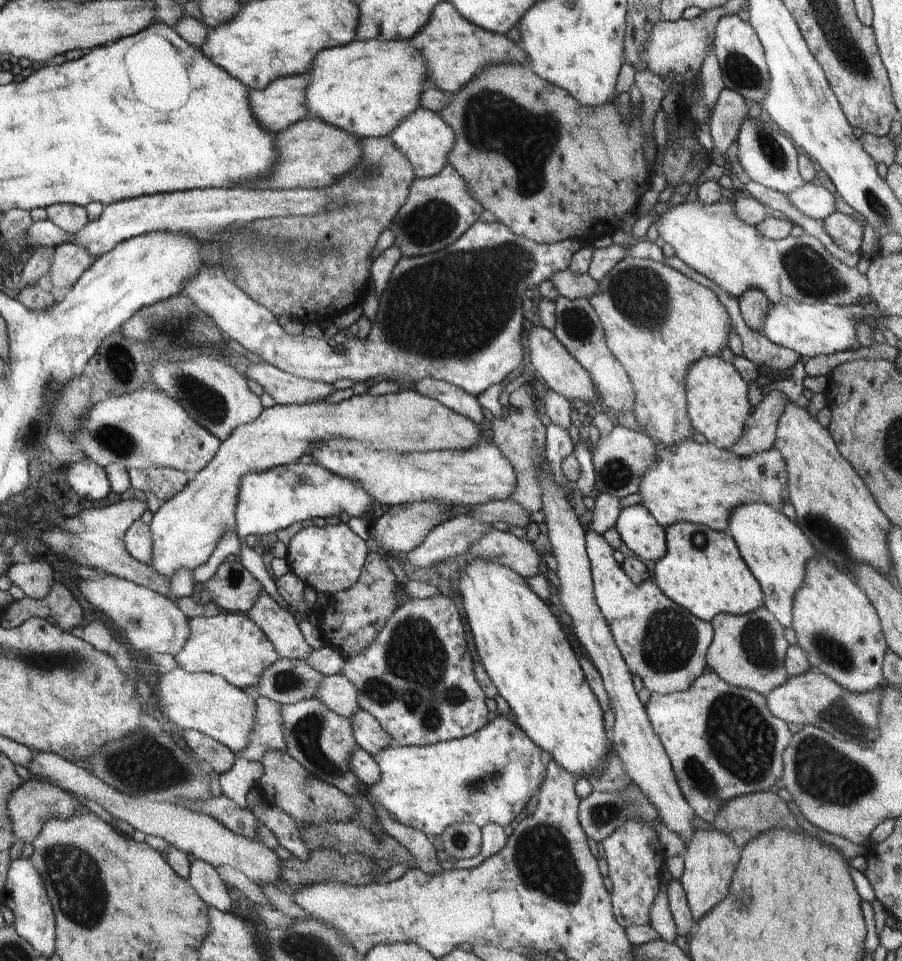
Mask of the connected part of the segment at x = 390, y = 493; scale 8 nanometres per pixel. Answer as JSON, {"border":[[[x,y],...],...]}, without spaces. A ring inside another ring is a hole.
{"border":[[[482,433],[474,448],[426,452],[392,452],[376,450],[352,438],[332,438],[312,442],[310,456],[314,464],[328,472],[356,482],[380,508],[398,504],[414,504],[426,500],[444,502],[448,506],[479,506],[488,502],[507,501],[516,488],[516,472],[490,440],[490,433]]]}

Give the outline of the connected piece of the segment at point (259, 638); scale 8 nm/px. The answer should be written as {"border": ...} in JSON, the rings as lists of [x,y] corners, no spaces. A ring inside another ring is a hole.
{"border":[[[243,613],[218,614],[217,616],[195,616],[188,618],[188,640],[180,654],[174,659],[188,673],[209,673],[222,676],[232,686],[254,688],[260,682],[262,672],[281,658],[264,632]]]}

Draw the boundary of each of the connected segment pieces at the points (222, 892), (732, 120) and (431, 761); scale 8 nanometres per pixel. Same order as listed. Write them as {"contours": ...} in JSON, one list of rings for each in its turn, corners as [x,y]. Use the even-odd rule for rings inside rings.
{"contours":[[[[194,860],[190,866],[187,882],[208,907],[213,907],[220,912],[230,912],[232,900],[227,886],[210,864],[204,860]]],[[[728,88],[722,90],[707,123],[710,126],[714,148],[722,156],[736,141],[738,130],[742,122],[751,114],[752,109],[753,106],[746,102],[738,92]]],[[[498,713],[497,718],[494,718],[492,722],[489,722],[488,725],[485,725],[484,728],[466,736],[465,738],[450,740],[447,742],[440,742],[434,745],[427,746],[410,746],[406,747],[405,745],[397,745],[393,743],[392,745],[386,746],[382,752],[378,752],[376,756],[372,756],[374,762],[378,764],[378,770],[380,770],[380,780],[372,786],[365,787],[365,793],[370,794],[380,806],[384,806],[400,824],[414,828],[425,835],[442,835],[444,830],[447,830],[450,827],[450,824],[454,822],[470,822],[476,824],[480,829],[486,824],[498,824],[502,829],[506,826],[510,826],[518,814],[520,814],[522,808],[530,807],[531,805],[528,801],[532,798],[534,792],[538,791],[542,780],[544,780],[544,774],[546,773],[546,766],[542,762],[542,750],[526,736],[526,734],[511,721],[510,716],[503,716]]]]}

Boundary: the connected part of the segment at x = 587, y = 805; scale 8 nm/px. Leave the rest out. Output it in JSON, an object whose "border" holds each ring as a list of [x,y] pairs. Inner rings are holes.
{"border":[[[628,782],[628,786],[620,792],[599,792],[593,791],[584,800],[579,800],[579,822],[587,838],[597,842],[603,842],[616,828],[620,828],[626,820],[640,820],[648,824],[652,830],[656,830],[656,824],[660,822],[660,814],[656,806],[650,804],[650,800],[644,796],[644,792],[634,784]]]}

